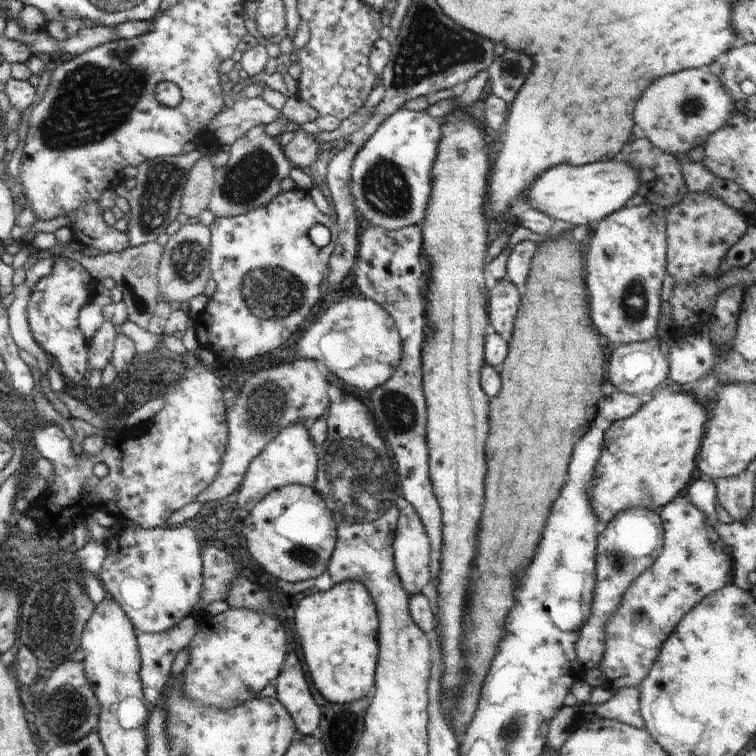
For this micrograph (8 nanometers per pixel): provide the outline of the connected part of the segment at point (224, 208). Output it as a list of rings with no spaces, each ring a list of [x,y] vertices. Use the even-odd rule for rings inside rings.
[[[254,126],[243,139],[236,140],[226,166],[215,170],[215,188],[208,206],[215,218],[244,215],[269,204],[281,192],[281,180],[293,170],[279,140],[271,138],[265,126]]]

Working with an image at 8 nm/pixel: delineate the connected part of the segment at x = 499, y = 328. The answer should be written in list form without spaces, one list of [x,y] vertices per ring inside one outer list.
[[[494,281],[496,286],[488,292],[488,320],[492,328],[504,336],[512,332],[516,312],[520,308],[520,288],[512,282]]]

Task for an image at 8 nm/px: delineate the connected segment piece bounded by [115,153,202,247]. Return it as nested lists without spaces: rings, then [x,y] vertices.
[[[189,154],[189,155],[173,155],[164,156],[156,159],[146,160],[142,162],[138,168],[138,174],[136,174],[136,187],[132,190],[126,190],[121,185],[115,189],[116,193],[120,193],[120,196],[124,197],[128,202],[130,213],[130,221],[128,222],[128,230],[126,232],[131,247],[141,246],[147,243],[155,242],[160,234],[166,233],[167,227],[176,220],[177,215],[180,213],[181,199],[183,196],[183,189],[187,182],[190,170],[193,165],[202,158],[202,154]]]

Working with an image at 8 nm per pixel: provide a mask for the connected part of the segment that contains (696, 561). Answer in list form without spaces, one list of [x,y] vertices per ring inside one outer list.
[[[677,497],[669,504],[666,504],[662,509],[658,510],[660,518],[662,518],[664,528],[664,543],[663,550],[660,557],[645,571],[642,572],[636,578],[630,587],[627,588],[623,595],[623,600],[620,602],[619,608],[611,616],[608,623],[605,624],[605,648],[604,655],[602,656],[600,665],[597,667],[602,671],[602,674],[606,676],[606,682],[603,685],[608,685],[610,689],[620,689],[623,687],[638,688],[640,682],[648,676],[650,668],[655,664],[656,658],[659,656],[660,648],[664,645],[664,642],[668,639],[668,636],[672,633],[672,630],[680,623],[680,620],[695,606],[698,605],[706,596],[711,593],[722,589],[724,586],[733,585],[733,561],[731,558],[730,550],[727,545],[720,541],[718,534],[714,531],[714,528],[706,521],[701,511],[695,508],[690,502],[687,502],[685,497]]]

